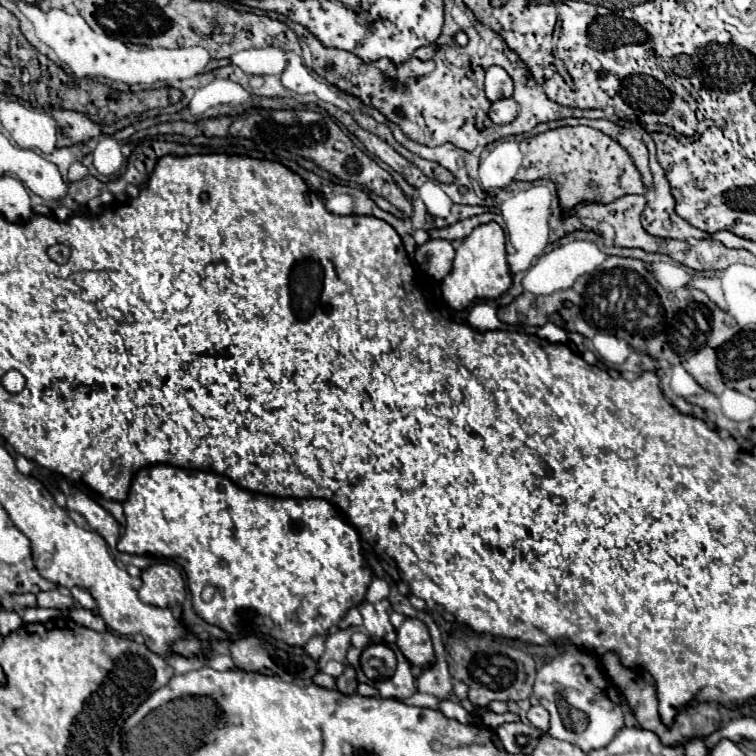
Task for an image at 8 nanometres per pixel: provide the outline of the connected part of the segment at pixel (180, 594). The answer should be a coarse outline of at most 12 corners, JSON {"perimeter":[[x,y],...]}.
{"perimeter":[[170,564],[142,572],[146,604],[180,610],[184,578]]}

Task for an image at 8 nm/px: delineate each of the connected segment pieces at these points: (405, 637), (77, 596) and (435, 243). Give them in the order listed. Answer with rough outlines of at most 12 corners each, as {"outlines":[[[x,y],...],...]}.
{"outlines":[[[406,618],[396,630],[398,648],[424,668],[434,660],[422,620]],[[72,588],[72,596],[82,608],[96,610],[94,600],[84,588]],[[428,240],[414,260],[442,280],[452,268],[450,240]]]}

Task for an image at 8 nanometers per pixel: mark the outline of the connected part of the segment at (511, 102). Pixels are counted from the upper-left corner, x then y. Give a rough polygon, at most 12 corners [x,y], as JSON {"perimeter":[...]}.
{"perimeter":[[514,98],[492,102],[488,116],[508,124],[518,116]]}

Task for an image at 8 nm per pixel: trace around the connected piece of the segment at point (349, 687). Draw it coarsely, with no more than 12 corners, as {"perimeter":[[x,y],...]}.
{"perimeter":[[348,664],[336,678],[338,690],[354,694],[358,690],[356,670]]}

